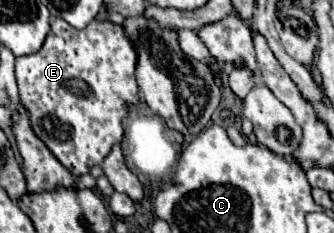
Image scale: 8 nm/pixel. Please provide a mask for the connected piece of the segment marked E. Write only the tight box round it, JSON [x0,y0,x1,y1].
[16,18,138,176]

